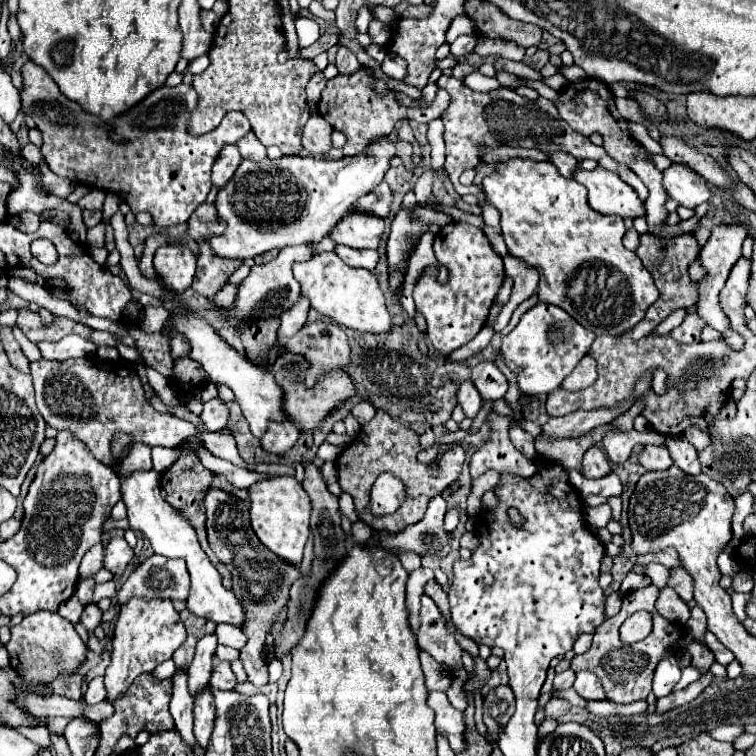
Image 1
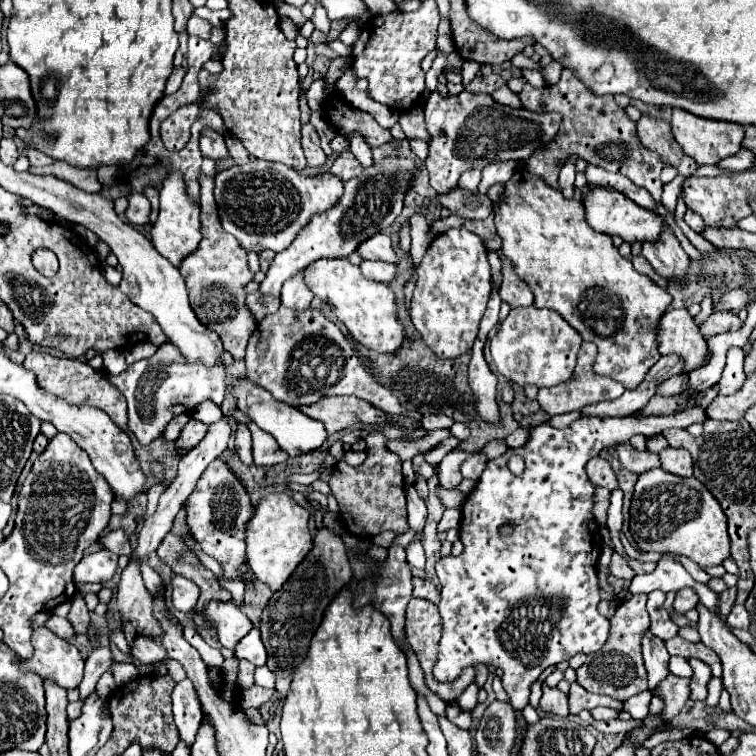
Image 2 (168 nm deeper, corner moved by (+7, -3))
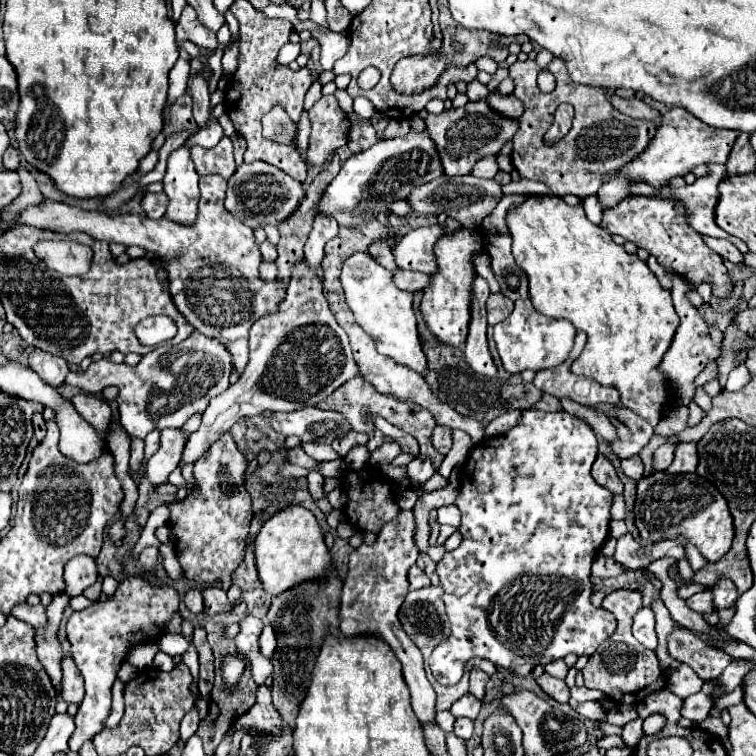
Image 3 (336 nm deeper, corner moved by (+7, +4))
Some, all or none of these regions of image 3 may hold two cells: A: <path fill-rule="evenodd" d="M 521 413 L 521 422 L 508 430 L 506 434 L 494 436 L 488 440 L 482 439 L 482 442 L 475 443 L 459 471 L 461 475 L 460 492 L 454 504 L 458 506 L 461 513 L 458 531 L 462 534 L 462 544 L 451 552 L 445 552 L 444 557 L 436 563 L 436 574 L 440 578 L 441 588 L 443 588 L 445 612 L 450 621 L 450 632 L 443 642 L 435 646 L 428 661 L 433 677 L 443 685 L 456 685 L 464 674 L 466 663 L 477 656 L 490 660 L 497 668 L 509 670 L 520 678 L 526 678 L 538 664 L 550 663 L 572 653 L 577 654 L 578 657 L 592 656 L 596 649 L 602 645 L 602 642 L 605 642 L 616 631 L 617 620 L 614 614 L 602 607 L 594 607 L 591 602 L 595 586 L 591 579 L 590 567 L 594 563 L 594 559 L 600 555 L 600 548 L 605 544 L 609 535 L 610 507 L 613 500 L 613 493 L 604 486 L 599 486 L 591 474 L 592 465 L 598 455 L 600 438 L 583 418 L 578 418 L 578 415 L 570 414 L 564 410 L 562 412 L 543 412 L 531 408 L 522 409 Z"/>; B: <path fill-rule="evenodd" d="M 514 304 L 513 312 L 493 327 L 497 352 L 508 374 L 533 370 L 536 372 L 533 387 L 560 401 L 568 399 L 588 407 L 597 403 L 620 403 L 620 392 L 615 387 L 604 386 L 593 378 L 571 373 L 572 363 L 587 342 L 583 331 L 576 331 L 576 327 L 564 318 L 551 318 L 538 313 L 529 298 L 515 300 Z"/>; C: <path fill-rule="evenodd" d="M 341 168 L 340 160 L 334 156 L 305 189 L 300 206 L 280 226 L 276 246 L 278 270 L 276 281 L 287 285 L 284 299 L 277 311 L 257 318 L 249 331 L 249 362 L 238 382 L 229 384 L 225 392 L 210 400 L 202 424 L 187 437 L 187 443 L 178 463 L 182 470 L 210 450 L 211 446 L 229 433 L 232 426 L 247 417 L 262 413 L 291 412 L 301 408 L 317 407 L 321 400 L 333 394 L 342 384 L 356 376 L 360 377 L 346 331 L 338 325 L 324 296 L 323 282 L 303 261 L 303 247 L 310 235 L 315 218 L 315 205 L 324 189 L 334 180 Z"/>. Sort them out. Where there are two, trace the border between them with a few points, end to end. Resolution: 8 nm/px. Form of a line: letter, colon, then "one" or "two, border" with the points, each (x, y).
A: one
B: two, border (577, 331), (569, 354), (562, 363), (551, 369), (541, 369), (536, 373)
C: two, border (302, 261), (300, 260), (292, 268), (288, 284)

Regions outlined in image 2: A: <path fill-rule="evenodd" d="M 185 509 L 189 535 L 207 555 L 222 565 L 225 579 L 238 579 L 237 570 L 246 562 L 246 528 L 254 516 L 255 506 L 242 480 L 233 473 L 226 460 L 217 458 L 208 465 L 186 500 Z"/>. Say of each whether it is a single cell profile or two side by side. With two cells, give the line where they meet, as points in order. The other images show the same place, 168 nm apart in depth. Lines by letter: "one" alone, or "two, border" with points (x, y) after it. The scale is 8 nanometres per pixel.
A: one

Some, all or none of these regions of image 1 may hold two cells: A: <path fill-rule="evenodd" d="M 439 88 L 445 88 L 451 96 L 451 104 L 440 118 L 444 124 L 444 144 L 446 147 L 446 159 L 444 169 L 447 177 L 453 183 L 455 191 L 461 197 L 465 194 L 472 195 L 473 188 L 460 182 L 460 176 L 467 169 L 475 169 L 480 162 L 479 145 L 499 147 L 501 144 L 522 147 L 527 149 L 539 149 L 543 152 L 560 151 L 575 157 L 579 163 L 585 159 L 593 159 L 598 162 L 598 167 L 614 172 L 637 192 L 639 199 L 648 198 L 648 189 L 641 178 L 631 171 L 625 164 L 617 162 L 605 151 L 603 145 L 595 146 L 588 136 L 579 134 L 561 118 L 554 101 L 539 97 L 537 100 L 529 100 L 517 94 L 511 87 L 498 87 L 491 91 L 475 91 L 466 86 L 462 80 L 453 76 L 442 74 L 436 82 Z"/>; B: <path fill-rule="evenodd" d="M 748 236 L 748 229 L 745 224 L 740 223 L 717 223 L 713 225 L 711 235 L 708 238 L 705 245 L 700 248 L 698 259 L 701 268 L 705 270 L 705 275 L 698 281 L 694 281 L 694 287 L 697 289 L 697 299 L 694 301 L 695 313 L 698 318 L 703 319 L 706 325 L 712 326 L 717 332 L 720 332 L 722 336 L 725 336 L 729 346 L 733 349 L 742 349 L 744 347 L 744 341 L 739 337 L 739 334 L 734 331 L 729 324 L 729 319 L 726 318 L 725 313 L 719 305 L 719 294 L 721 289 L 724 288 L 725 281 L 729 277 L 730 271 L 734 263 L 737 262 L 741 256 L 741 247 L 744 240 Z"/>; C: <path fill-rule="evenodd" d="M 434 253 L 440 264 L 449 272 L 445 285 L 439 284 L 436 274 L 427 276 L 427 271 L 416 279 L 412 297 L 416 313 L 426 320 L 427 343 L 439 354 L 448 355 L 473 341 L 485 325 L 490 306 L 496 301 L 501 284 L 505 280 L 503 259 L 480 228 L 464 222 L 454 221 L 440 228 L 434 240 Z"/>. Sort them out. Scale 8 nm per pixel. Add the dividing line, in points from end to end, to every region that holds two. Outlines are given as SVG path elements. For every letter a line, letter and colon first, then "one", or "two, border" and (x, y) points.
A: one
B: one
C: one

